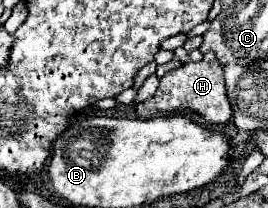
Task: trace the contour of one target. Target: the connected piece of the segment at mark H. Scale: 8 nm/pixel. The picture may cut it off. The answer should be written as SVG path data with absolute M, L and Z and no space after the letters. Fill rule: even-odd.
M206 53L204 59L200 63L184 63L182 67L166 73L160 79L160 85L156 89L156 93L144 101L136 105L136 113L138 117L158 117L158 115L170 115L176 111L194 111L198 113L208 125L220 125L220 123L228 123L232 117L232 109L230 109L230 101L226 97L226 85L224 85L224 71L222 65L218 63L218 59L214 57L214 53Z

